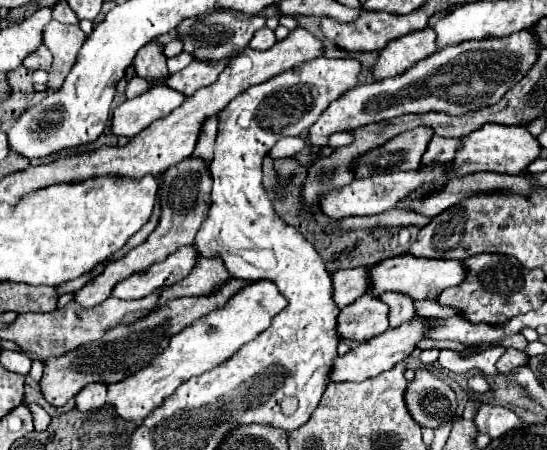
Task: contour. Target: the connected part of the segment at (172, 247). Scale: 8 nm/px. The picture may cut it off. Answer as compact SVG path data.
M186 158L180 164L174 164L166 172L166 178L162 184L162 216L160 216L156 230L146 238L146 242L132 248L124 258L114 260L98 278L94 278L82 290L78 290L76 302L82 304L84 308L102 304L110 296L112 288L126 276L130 276L134 272L142 272L148 266L152 266L154 262L162 262L166 256L170 256L170 252L176 252L176 248L180 248L180 246L194 244L196 232L200 230L200 226L206 220L206 214L210 210L210 190L212 190L210 184L212 184L212 176L202 160Z

